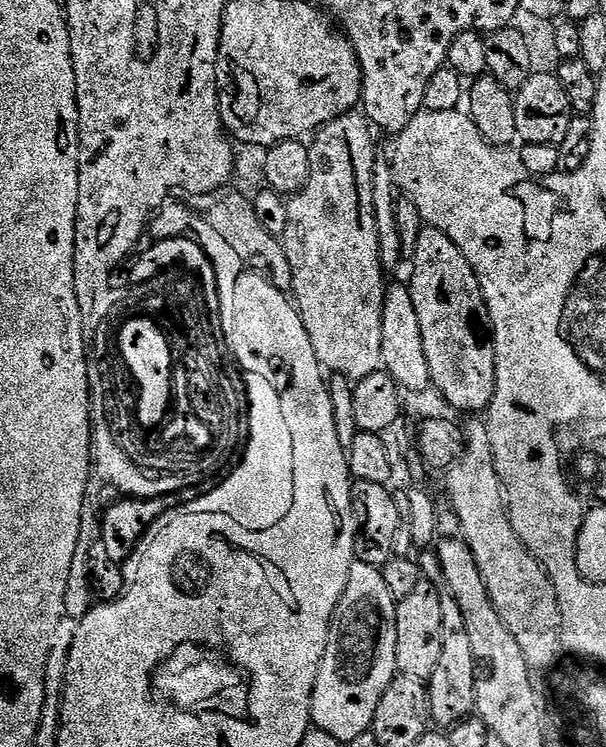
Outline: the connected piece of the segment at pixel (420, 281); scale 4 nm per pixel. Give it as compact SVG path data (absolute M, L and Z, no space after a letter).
M423 227L418 234L415 252L411 253L412 280L410 287L414 298L414 310L418 310L418 323L422 326L422 350L430 366L432 384L444 395L452 408L468 414L480 414L491 404L496 393L496 346L492 342L488 308L480 289L480 279L472 267L454 246L454 242L442 230Z

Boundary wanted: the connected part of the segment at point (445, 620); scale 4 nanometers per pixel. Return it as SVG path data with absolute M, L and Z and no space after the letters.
M447 590L440 594L440 613L442 614L442 658L438 658L438 666L434 674L428 677L428 714L433 725L441 724L441 729L451 729L453 725L459 724L473 715L476 706L476 681L478 673L478 661L474 650L470 646L470 633L466 630L466 618L462 618L462 609L458 601Z

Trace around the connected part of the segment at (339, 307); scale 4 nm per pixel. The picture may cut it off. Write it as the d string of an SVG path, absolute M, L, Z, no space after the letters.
M360 114L339 116L315 133L316 148L314 144L314 154L310 158L310 178L302 191L287 201L289 222L282 235L286 258L290 258L294 303L300 309L306 334L310 334L314 354L329 373L349 376L352 382L362 380L382 368L382 306L386 271L380 261L372 193L372 179L378 157L372 135L373 129Z

